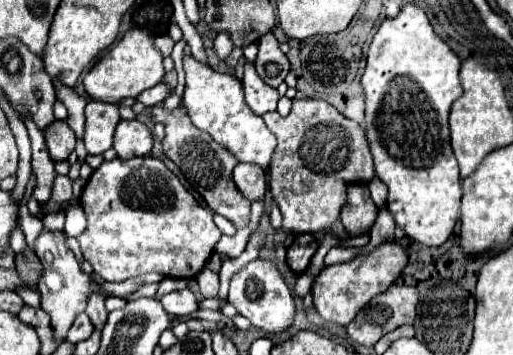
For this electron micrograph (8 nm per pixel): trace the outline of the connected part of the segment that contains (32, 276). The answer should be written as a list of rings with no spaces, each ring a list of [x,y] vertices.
[[[24,248],[22,252],[16,254],[16,270],[20,274],[20,278],[30,286],[30,288],[36,288],[38,286],[38,280],[42,276],[42,264],[38,260],[38,256],[34,254],[32,248]]]

